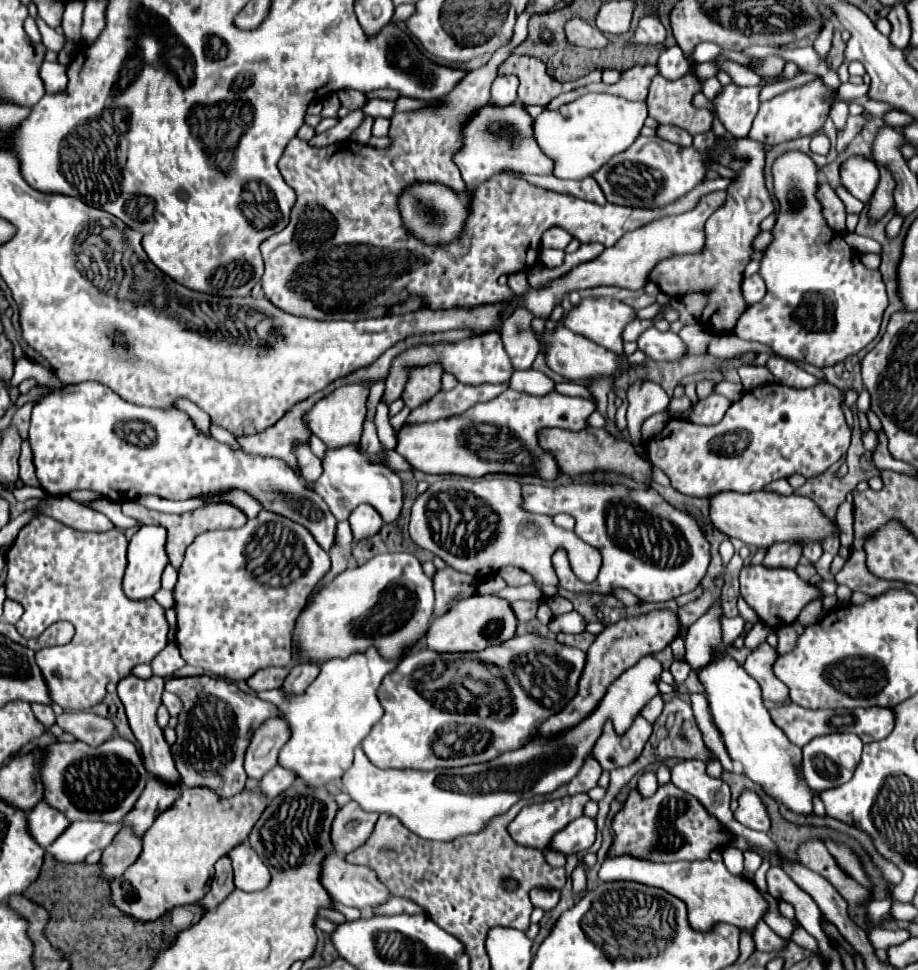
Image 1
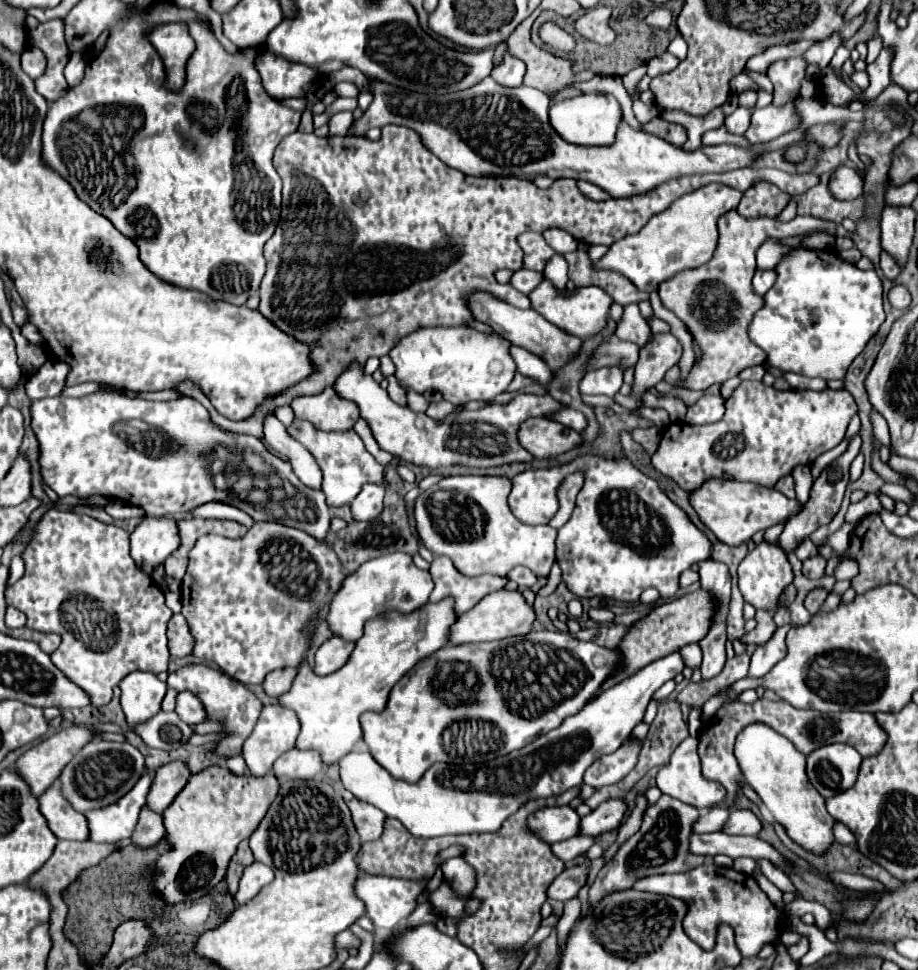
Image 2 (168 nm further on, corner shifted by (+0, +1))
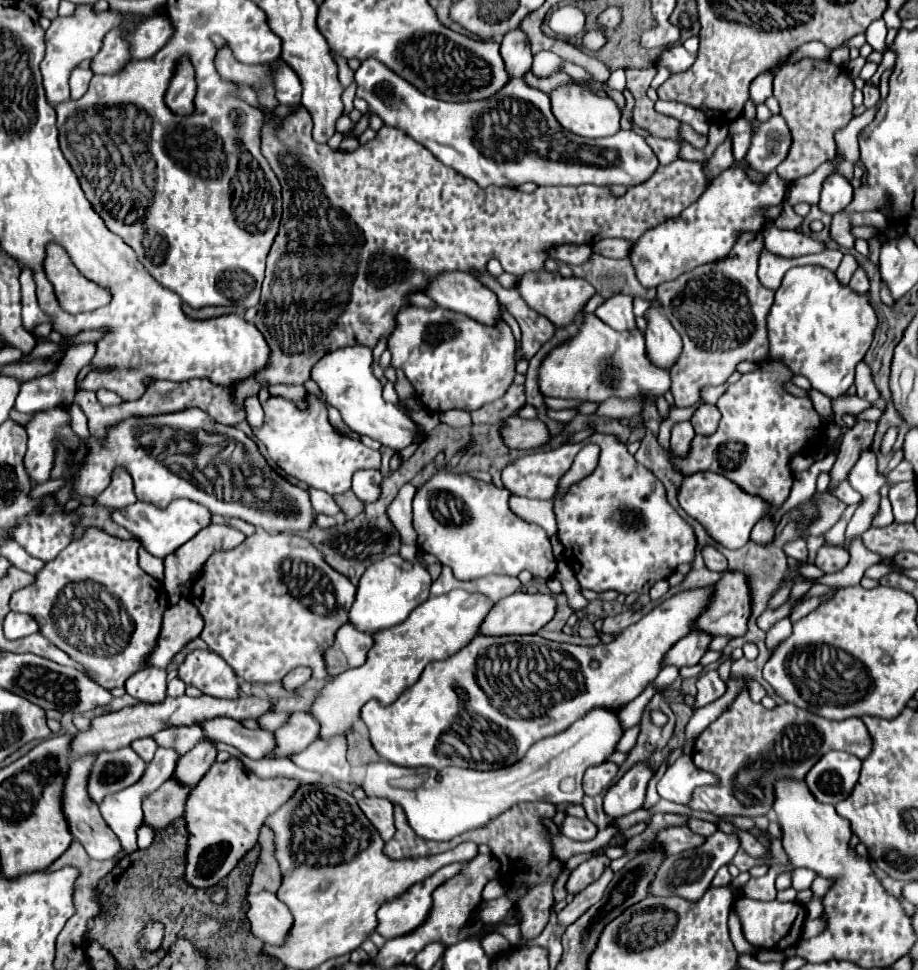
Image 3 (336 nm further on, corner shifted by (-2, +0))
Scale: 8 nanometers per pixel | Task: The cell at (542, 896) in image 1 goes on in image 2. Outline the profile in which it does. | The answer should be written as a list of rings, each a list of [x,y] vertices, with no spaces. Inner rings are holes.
[[[584,862],[582,866],[574,866],[564,870],[548,888],[548,898],[550,900],[560,900],[566,902],[570,898],[574,898],[578,894],[578,890],[584,886],[588,876],[588,862]]]

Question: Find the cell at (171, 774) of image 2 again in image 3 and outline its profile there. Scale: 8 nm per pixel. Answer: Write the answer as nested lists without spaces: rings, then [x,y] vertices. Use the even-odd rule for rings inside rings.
[[[206,737],[204,741],[200,741],[192,751],[188,751],[186,755],[180,757],[174,775],[178,775],[176,779],[184,785],[196,785],[206,771],[212,767],[212,763],[216,761],[216,745],[212,745],[214,741],[210,737]]]

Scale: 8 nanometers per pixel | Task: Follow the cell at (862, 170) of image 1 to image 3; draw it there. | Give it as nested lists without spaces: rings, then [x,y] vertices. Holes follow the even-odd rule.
[[[834,173],[822,185],[818,207],[828,215],[836,215],[852,201],[852,195],[854,195],[852,185],[842,175]]]

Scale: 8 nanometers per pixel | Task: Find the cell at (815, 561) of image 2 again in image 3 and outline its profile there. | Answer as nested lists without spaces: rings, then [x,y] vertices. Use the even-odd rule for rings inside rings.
[[[822,545],[816,555],[816,567],[820,567],[824,573],[836,573],[844,569],[846,563],[848,563],[848,551],[844,547]]]

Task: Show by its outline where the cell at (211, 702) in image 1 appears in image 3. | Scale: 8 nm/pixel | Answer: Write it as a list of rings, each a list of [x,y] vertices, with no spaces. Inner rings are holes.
[[[210,649],[192,651],[178,671],[178,677],[186,685],[194,685],[206,695],[222,699],[240,697],[238,679],[234,671],[228,667],[226,661],[222,661],[220,655],[214,655],[214,651]]]

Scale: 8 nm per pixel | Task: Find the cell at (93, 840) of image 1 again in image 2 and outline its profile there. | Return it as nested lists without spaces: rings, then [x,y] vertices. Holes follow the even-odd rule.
[[[144,774],[138,784],[116,804],[106,806],[102,810],[90,810],[86,814],[90,842],[108,842],[114,844],[118,840],[126,840],[132,836],[134,826],[138,822],[138,814],[146,804],[146,794],[152,784],[150,774]]]

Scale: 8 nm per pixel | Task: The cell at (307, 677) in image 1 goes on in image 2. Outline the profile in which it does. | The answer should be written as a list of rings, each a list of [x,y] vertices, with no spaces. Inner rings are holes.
[[[332,636],[328,642],[324,642],[316,656],[314,656],[314,672],[318,676],[326,676],[332,674],[334,670],[338,670],[340,666],[344,666],[344,662],[348,660],[350,652],[352,652],[354,644],[352,642],[344,642],[336,636]]]

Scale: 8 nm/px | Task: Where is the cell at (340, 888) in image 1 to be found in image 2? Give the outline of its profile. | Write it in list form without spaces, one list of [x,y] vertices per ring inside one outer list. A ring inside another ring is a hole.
[[[360,874],[360,878],[356,878],[356,896],[366,904],[366,914],[370,916],[376,928],[386,928],[386,930],[392,930],[402,918],[412,914],[412,910],[416,908],[416,898],[420,896],[422,888],[424,882],[396,880],[388,876]]]

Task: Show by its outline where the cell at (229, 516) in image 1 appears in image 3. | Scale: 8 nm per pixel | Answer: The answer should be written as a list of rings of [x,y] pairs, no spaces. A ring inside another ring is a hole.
[[[210,525],[202,529],[196,537],[180,547],[174,555],[164,559],[164,585],[168,593],[180,593],[184,583],[190,583],[194,571],[198,571],[204,561],[214,551],[228,551],[240,545],[246,535],[228,525]]]

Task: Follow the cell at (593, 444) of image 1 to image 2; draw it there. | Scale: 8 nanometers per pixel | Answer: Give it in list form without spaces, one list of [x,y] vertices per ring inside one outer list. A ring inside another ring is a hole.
[[[548,418],[526,420],[518,430],[518,440],[534,458],[540,460],[556,458],[584,442],[576,430]]]

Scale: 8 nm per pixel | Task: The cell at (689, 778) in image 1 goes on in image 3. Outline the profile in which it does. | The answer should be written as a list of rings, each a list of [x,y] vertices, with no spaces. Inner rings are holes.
[[[680,755],[674,763],[668,765],[666,773],[658,781],[658,795],[672,803],[688,803],[692,791],[700,785],[716,783],[716,775],[700,771],[690,757]]]

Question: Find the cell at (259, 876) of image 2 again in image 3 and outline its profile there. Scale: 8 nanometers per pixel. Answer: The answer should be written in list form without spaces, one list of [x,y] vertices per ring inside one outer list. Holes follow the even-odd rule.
[[[266,891],[258,895],[248,895],[248,903],[250,903],[248,919],[254,937],[264,941],[266,945],[282,947],[294,923],[294,917],[290,915],[288,907],[282,901],[278,901],[276,895]]]

